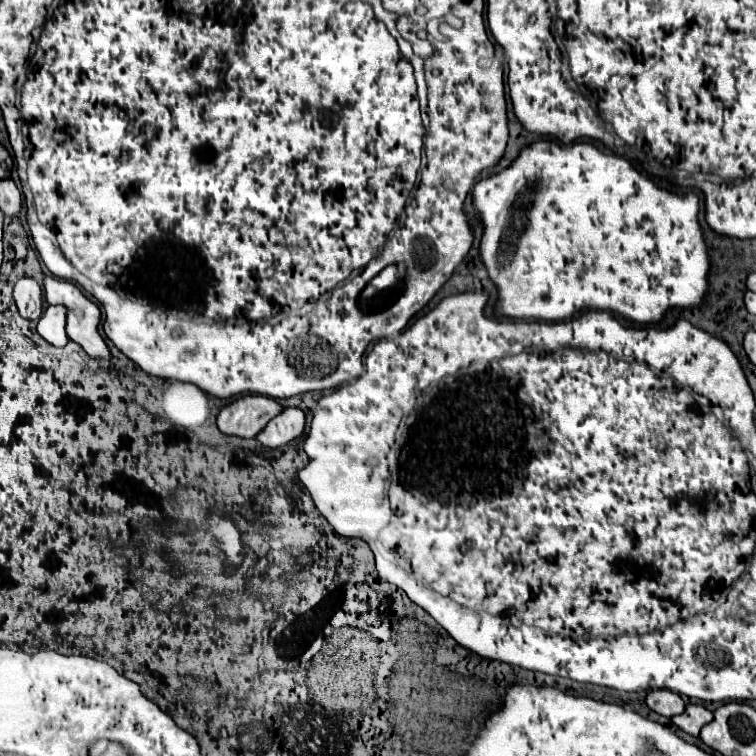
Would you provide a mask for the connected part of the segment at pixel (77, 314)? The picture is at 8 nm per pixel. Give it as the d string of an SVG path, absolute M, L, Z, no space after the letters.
M45 278L45 300L49 304L63 304L67 308L67 336L77 342L91 358L111 360L111 350L99 334L101 312L77 284L61 278Z

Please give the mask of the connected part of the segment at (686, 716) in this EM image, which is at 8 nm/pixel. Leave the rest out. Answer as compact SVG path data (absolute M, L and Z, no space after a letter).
M689 704L683 714L675 716L675 718L671 718L671 720L673 720L673 724L679 726L683 732L687 732L687 734L691 734L691 736L699 736L701 728L713 720L713 714L711 714L705 706Z

